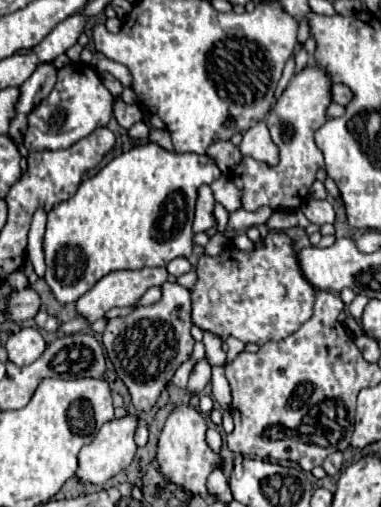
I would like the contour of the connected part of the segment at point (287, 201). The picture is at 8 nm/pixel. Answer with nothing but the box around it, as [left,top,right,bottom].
[231,62,331,210]

